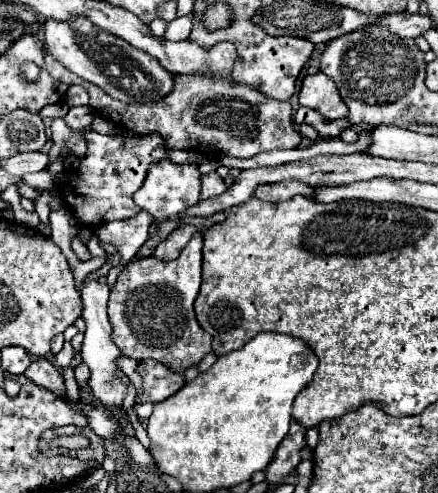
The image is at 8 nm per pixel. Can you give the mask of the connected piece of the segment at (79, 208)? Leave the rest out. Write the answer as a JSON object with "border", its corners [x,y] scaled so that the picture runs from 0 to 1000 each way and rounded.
{"border":[[[196,268],[192,280],[201,292],[196,316],[167,351],[155,351],[155,363],[142,381],[155,426],[164,426],[164,438],[201,462],[233,458],[251,446],[301,442],[320,430],[301,398],[324,377],[338,337],[347,329],[384,320],[374,284],[361,272],[338,272],[324,280],[283,280],[233,276],[224,268]]]}

